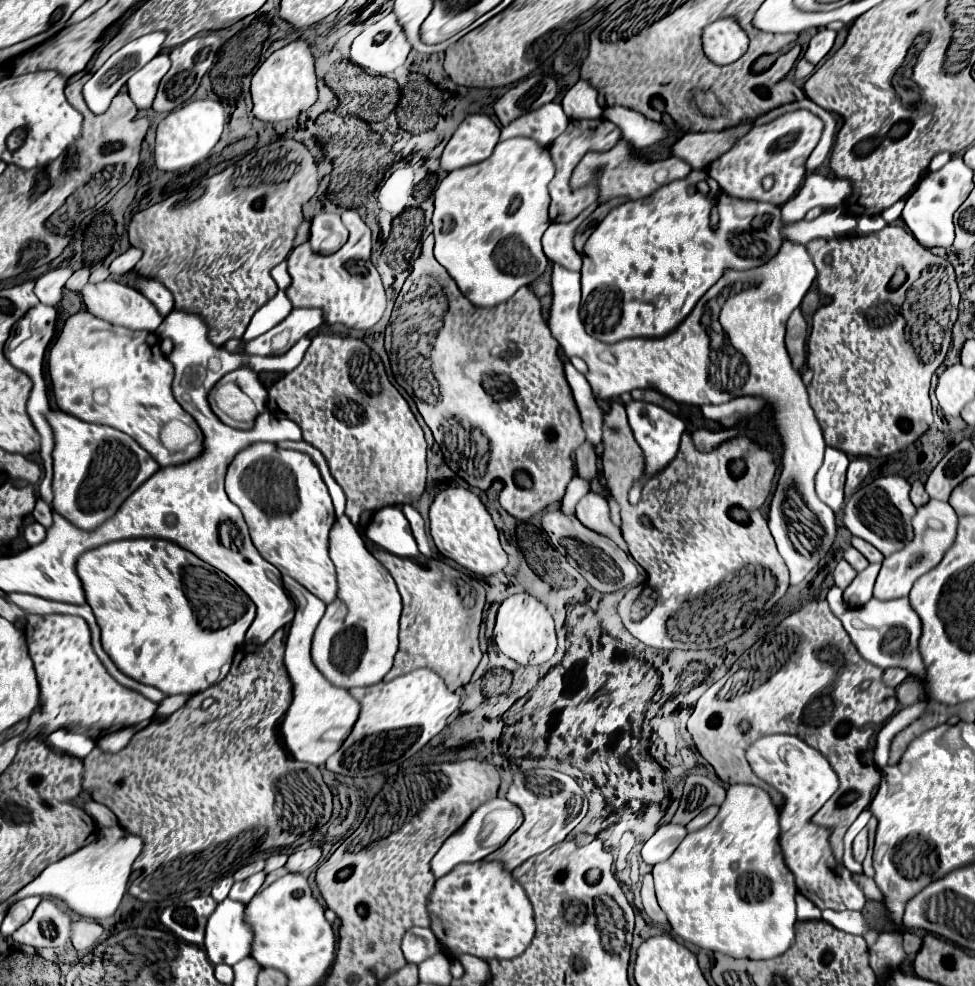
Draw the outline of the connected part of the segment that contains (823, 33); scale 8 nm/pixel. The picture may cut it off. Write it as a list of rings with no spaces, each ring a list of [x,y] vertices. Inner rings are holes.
[[[821,28],[809,42],[809,48],[805,52],[805,58],[811,62],[811,64],[819,64],[821,58],[831,50],[833,42],[835,42],[835,36],[837,32],[835,30],[829,30],[829,28]]]

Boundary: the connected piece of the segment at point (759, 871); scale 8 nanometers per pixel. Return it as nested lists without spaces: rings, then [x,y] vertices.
[[[733,784],[727,788],[727,798],[715,820],[697,832],[689,832],[665,862],[653,866],[659,906],[681,938],[705,950],[751,960],[781,956],[793,944],[797,886],[795,876],[783,862],[777,818],[779,812],[763,788],[753,784]]]

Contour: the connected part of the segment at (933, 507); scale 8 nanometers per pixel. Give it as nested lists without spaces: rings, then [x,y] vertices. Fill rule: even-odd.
[[[929,500],[925,506],[917,508],[917,514],[913,516],[913,540],[901,548],[899,552],[887,556],[883,560],[881,572],[877,576],[875,582],[875,592],[873,596],[879,600],[893,600],[893,598],[903,598],[909,594],[913,582],[927,574],[931,568],[935,568],[943,554],[951,548],[951,544],[955,542],[957,535],[957,514],[955,510],[949,506],[949,502],[939,502],[939,500]]]

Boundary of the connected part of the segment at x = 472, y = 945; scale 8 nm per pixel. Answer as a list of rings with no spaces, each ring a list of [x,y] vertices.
[[[473,862],[473,864],[461,864],[451,874],[437,880],[431,900],[429,900],[429,914],[431,914],[431,930],[439,938],[439,942],[449,948],[449,956],[455,958],[457,954],[473,954],[477,958],[489,960],[489,958],[517,958],[521,952],[531,944],[535,934],[535,920],[533,920],[533,908],[531,902],[521,888],[521,884],[503,868],[499,862]]]

